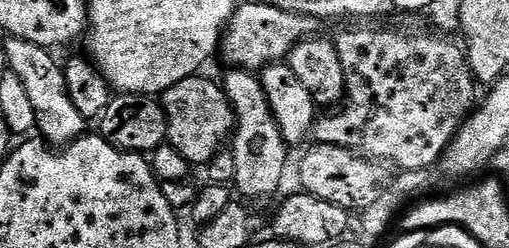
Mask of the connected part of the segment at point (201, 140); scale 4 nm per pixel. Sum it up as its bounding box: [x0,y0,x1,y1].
[160,74,236,165]

